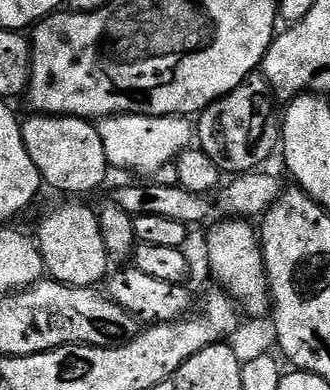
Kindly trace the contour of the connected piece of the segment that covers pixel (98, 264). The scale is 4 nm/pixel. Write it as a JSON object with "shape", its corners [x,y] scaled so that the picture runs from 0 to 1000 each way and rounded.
{"shape":[[[194,515],[173,541],[158,541],[133,562],[133,574],[103,592],[103,610],[121,636],[142,713],[167,715],[215,736],[276,736],[318,723],[330,703],[333,659],[321,628],[309,628],[303,554],[276,541],[255,515]]]}

